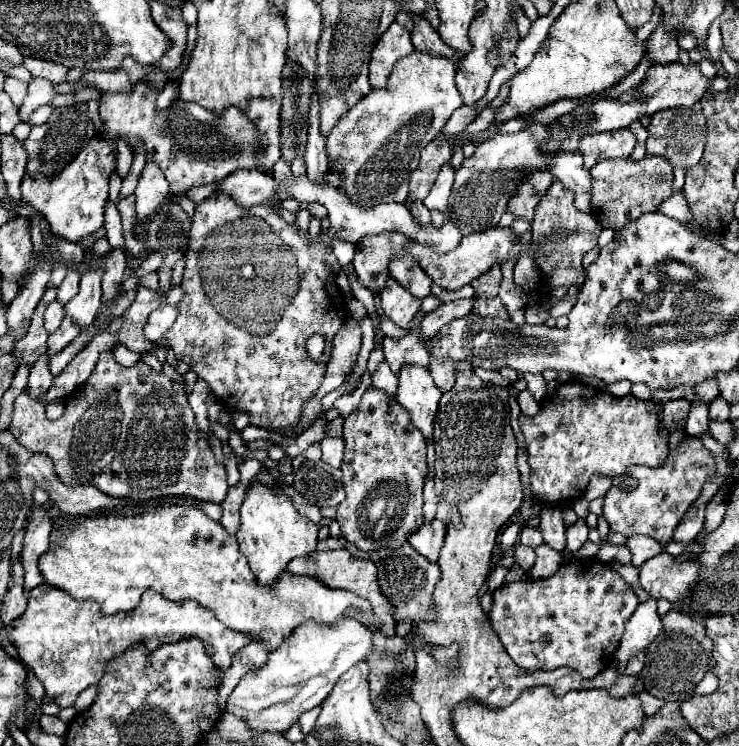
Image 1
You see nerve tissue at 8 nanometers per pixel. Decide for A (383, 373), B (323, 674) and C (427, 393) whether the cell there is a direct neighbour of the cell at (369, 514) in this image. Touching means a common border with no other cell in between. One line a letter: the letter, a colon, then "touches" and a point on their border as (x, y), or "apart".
A: touches (383, 391)
B: apart
C: touches (410, 419)

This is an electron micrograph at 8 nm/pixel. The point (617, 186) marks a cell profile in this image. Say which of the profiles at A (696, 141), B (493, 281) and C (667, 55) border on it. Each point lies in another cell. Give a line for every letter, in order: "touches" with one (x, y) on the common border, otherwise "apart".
A: touches (662, 157)
B: apart
C: apart

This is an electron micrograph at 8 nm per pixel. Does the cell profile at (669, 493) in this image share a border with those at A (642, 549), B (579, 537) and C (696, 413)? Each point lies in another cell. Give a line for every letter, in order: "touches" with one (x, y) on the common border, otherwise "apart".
A: touches (647, 536)
B: apart
C: touches (693, 436)

